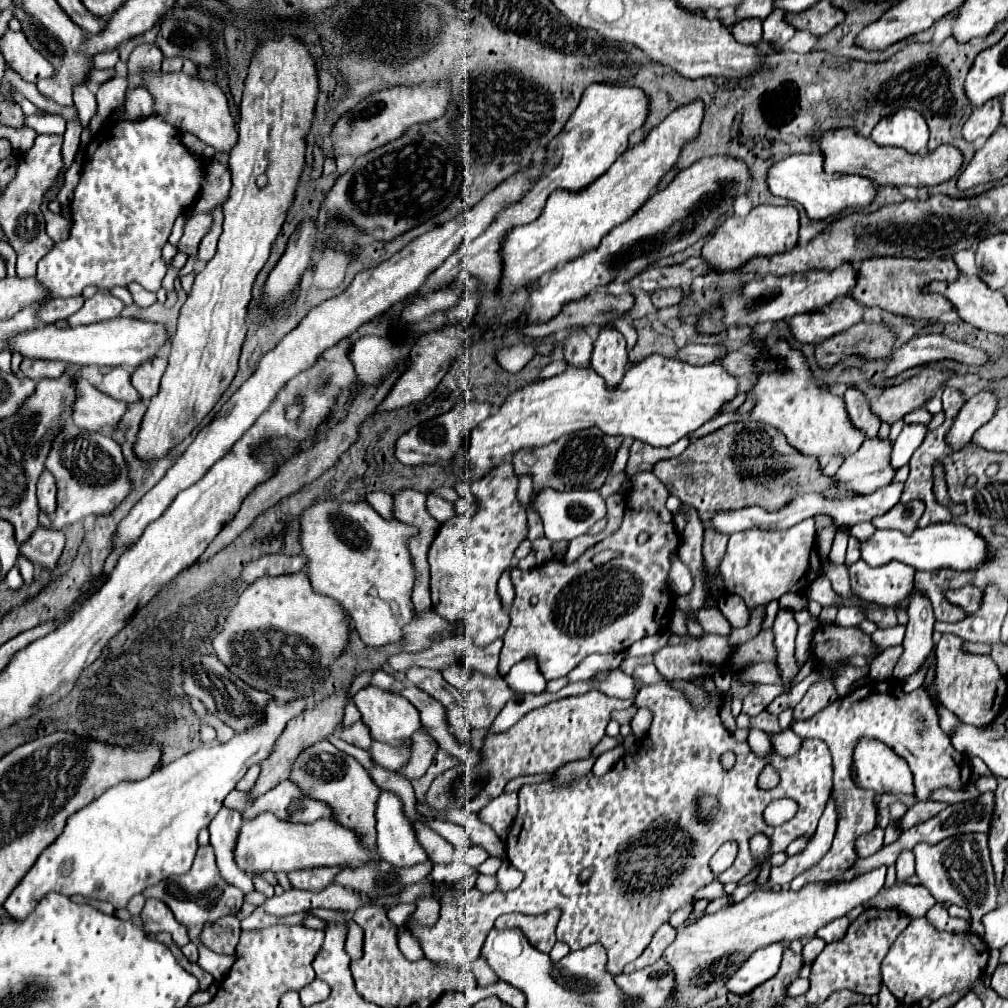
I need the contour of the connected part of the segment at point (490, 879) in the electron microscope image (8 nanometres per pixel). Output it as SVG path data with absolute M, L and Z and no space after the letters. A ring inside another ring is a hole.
M480 874L478 878L476 878L476 888L482 892L482 894L490 894L490 892L496 892L498 888L498 880L496 880L496 876L484 876L484 874Z

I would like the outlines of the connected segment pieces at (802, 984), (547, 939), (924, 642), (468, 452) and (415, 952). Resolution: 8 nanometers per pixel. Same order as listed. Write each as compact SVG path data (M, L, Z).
M797 978L787 988L787 995L789 997L796 997L804 994L809 988L809 980L807 978Z
M548 910L546 914L526 916L526 914L504 914L496 920L500 926L516 926L524 932L530 944L543 953L549 953L556 942L556 924L560 920L560 910Z
M912 594L910 604L908 604L908 626L906 626L906 636L904 636L904 652L894 668L894 676L896 678L904 678L904 676L912 676L914 672L918 672L924 664L924 660L928 658L928 654L934 648L934 612L930 602L920 596L920 594Z
M658 354L648 356L636 366L630 366L630 370L624 374L624 380L612 390L604 386L604 378L600 378L592 368L566 368L562 374L554 378L532 382L526 388L510 394L496 414L488 416L482 424L478 424L472 430L466 450L462 454L456 454L454 458L454 468L466 468L468 472L484 476L492 468L496 468L504 460L506 454L514 454L522 448L544 446L558 440L564 434L592 428L592 426L600 428L608 436L624 436L624 438L630 436L650 446L670 446L678 442L680 438L698 430L708 420L716 418L722 412L722 406L736 398L736 388L738 388L736 378L728 370L724 370L720 364L692 366L692 364L670 360Z
M402 924L402 930L398 932L398 948L406 958L422 958L424 952L420 950L420 942L408 934L408 924Z

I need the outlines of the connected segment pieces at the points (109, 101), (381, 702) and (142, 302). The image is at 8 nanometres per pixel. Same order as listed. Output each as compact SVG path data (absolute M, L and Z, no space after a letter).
M118 76L110 78L108 82L104 82L104 84L98 88L98 92L96 92L98 112L96 112L96 116L94 116L94 118L90 120L90 124L88 124L88 128L90 128L92 134L96 134L96 132L104 126L108 114L112 114L112 110L118 108L118 106L124 102L126 88L128 88L128 80L126 80L126 78L118 78Z
M366 686L362 688L356 696L354 696L354 704L356 708L360 710L362 714L362 722L368 726L370 730L370 736L378 742L384 742L384 744L392 744L396 748L400 746L406 746L412 742L412 734L420 728L420 718L418 718L418 710L408 702L404 700L402 696L398 694L390 694L390 692L384 692L380 688L374 688L374 686Z
M138 284L128 286L128 290L130 290L130 294L132 294L134 304L138 304L138 306L150 306L150 304L154 304L154 302L156 302L156 294L152 294L152 292L144 290L144 288L142 288L142 286L138 286Z

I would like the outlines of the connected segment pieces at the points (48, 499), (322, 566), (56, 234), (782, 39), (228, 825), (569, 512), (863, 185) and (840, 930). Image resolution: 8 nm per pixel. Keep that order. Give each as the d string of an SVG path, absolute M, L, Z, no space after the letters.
M44 470L40 480L38 480L38 506L40 506L42 512L54 514L56 484L54 484L54 476L48 470Z
M320 500L304 508L300 516L300 546L308 562L308 580L318 594L342 604L366 646L400 642L402 626L414 616L410 594L416 576L406 548L406 538L414 534L412 526L380 518L366 500Z
M48 202L44 204L42 208L44 216L46 216L46 230L48 230L48 236L54 240L54 242L60 242L64 238L68 238L70 234L70 228L72 228L72 222L70 220L64 220L62 216L56 216L48 210Z
M774 10L766 20L764 20L764 42L770 44L776 52L782 50L782 46L794 36L794 28L784 22L784 10Z
M222 808L210 822L208 830L210 830L210 846L214 848L220 876L228 884L232 884L248 894L254 890L252 876L246 874L244 870L240 870L234 860L234 848L236 848L236 838L238 838L240 826L242 826L240 812Z
M522 476L518 482L518 500L522 502L524 508L534 508L542 522L544 522L544 536L550 542L570 542L582 534L586 534L586 530L598 522L602 518L602 504L604 498L600 496L598 490L570 490L570 492L556 492L552 488L546 488L542 492L538 492L536 496L532 494L532 478Z
M792 154L784 160L778 160L768 168L766 176L768 188L774 196L798 202L804 206L808 218L812 220L824 220L830 216L840 214L846 208L864 208L868 206L876 196L876 184L872 184L868 178L862 178L858 174L826 174L822 168L822 156L820 154Z
M844 916L844 918L838 918L838 920L832 920L828 926L822 926L822 928L816 932L816 936L822 938L824 942L836 942L836 940L844 938L848 924L850 924L850 922L848 922L846 916Z

